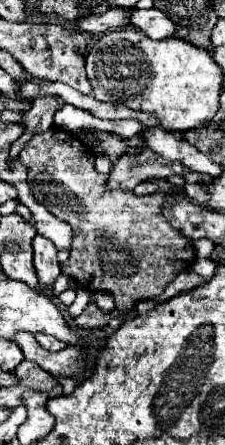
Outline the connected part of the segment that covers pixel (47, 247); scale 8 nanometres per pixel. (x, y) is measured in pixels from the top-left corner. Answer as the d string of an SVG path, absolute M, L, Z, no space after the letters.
M36 235L32 245L34 245L34 267L38 273L38 281L44 285L52 285L60 275L60 263L56 259L58 251L50 243L50 239L42 235Z

